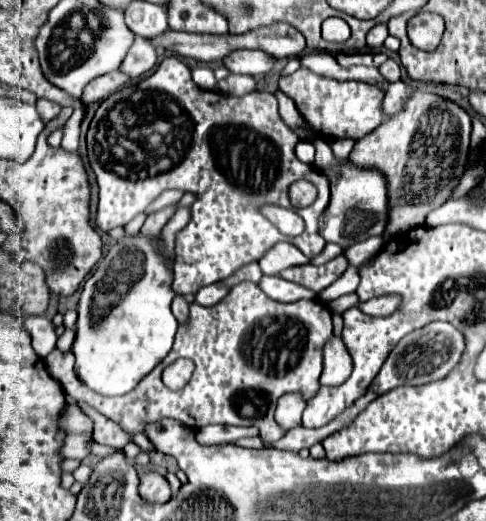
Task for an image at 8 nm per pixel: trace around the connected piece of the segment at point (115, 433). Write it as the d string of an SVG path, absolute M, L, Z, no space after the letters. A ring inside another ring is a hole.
M80 402L82 408L86 410L86 414L94 420L94 436L96 436L96 442L98 444L104 444L104 446L112 446L112 448L118 448L122 450L128 442L132 442L132 434L124 432L116 422L104 418L100 412L96 412L92 406Z

